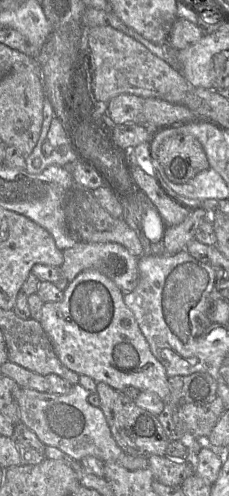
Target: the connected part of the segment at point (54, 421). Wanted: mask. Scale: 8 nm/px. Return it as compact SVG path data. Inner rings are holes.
M74 384L64 395L20 388L18 405L20 421L31 429L45 446L53 446L74 460L94 456L103 462L114 462L128 470L148 468L148 458L125 453L112 437L105 415L100 407L91 405L88 394L80 384Z

